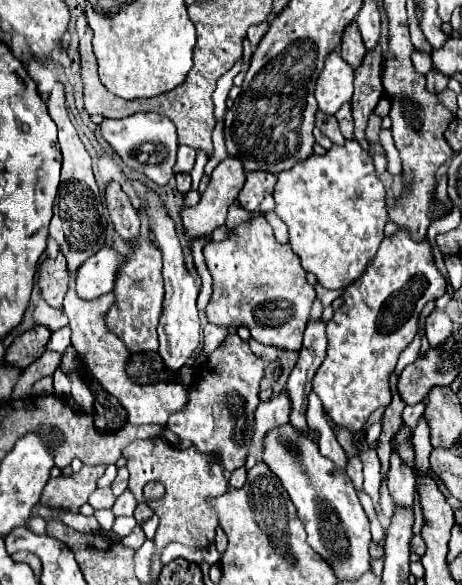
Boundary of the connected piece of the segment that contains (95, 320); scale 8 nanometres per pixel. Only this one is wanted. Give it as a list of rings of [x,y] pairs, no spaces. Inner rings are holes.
[[[69,288],[63,300],[63,310],[69,316],[69,326],[73,330],[71,336],[71,344],[79,354],[79,360],[83,362],[85,370],[99,380],[99,384],[113,394],[123,408],[129,414],[129,422],[131,424],[159,424],[165,426],[167,418],[173,412],[179,412],[189,398],[189,386],[185,384],[175,384],[175,382],[161,382],[161,384],[135,384],[129,376],[127,376],[127,360],[131,358],[131,352],[127,350],[127,346],[113,334],[107,330],[105,326],[105,314],[111,308],[111,304],[115,302],[115,294],[105,294],[93,300],[83,300],[77,296],[75,288]]]

